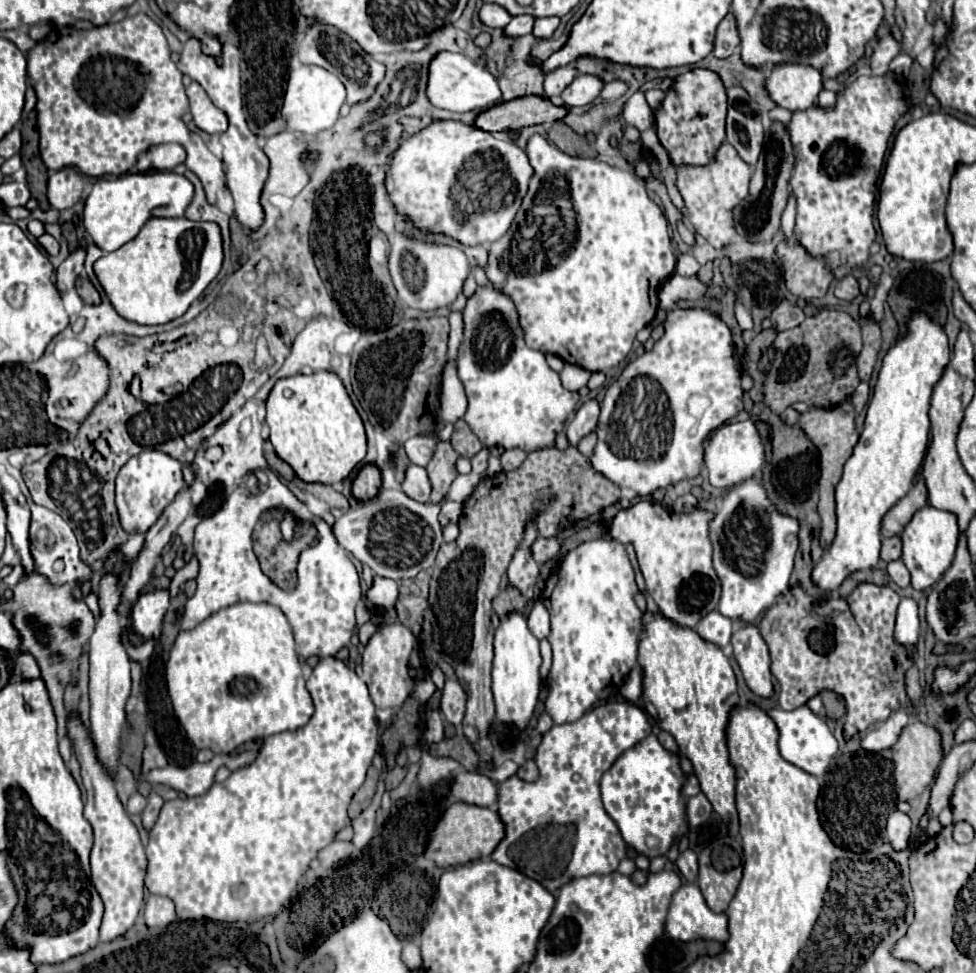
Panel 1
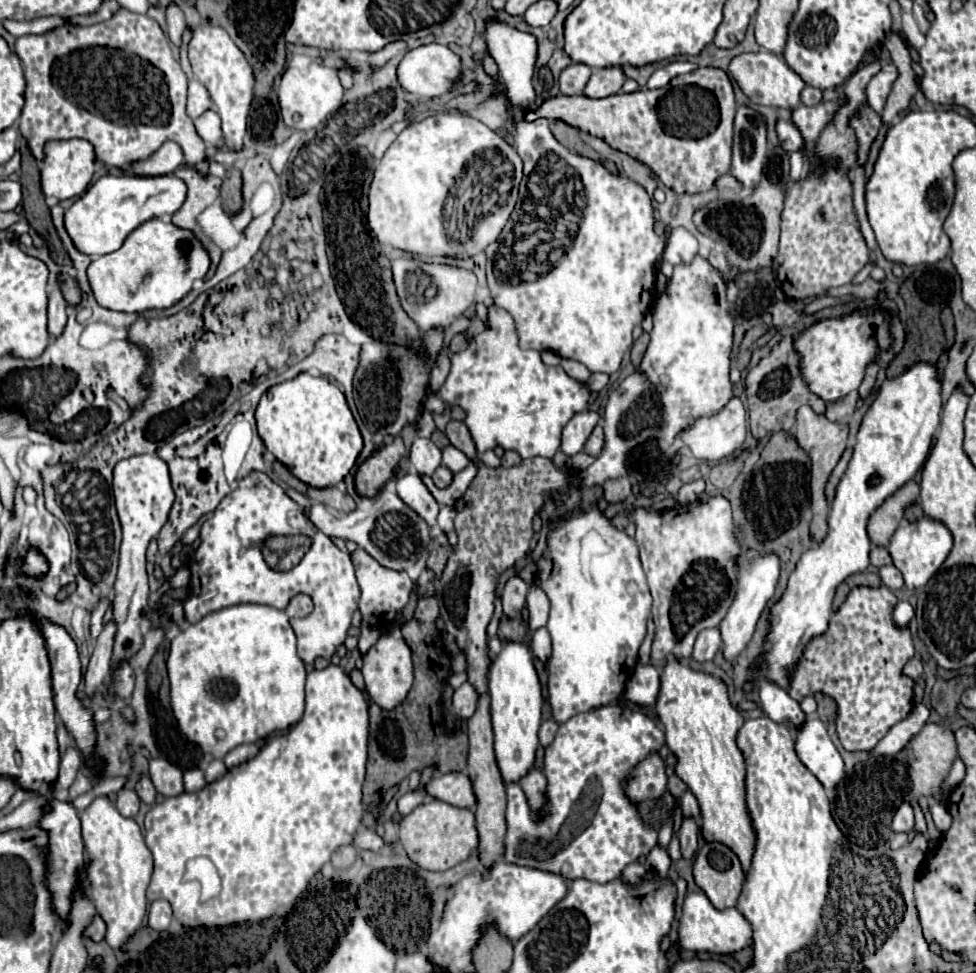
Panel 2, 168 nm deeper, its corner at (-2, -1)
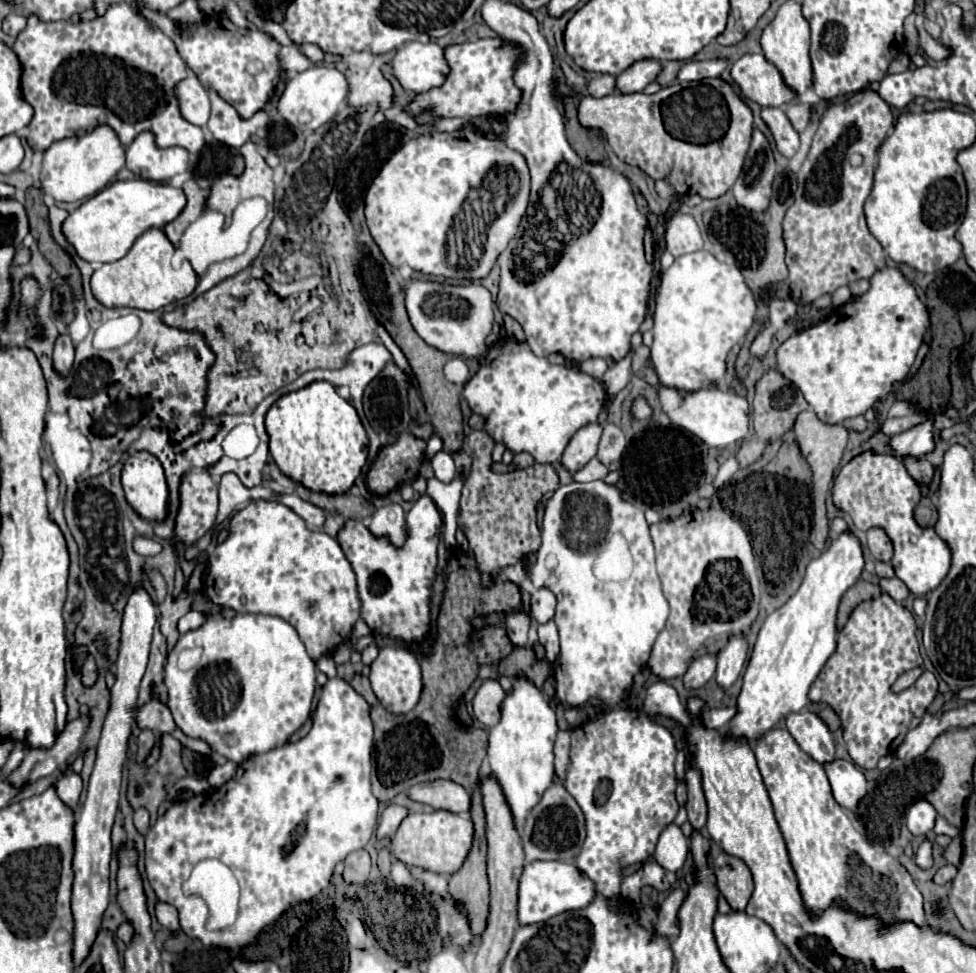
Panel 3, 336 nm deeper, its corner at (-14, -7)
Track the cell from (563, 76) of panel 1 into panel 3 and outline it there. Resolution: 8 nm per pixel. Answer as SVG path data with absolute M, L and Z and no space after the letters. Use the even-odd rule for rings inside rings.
M592 74L592 78L586 84L586 94L594 98L610 96L616 92L616 78L608 74Z

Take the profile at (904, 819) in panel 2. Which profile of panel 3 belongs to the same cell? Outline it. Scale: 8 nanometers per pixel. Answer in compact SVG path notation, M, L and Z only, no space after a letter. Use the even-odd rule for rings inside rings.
M916 802L906 816L906 826L914 836L926 836L934 830L934 820L936 820L934 806L930 802Z

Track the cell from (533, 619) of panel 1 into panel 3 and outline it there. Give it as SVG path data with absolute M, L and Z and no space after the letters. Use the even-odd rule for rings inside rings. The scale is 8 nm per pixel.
M538 588L530 600L530 614L538 624L544 624L554 618L556 612L556 596L548 588Z

